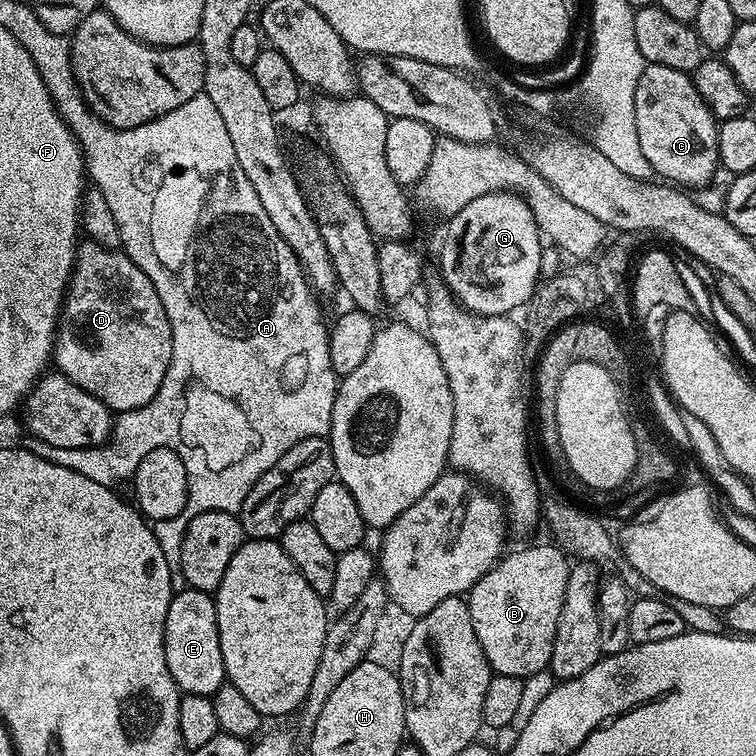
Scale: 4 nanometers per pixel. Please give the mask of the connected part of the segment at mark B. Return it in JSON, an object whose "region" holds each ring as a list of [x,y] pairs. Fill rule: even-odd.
{"region":[[[547,543],[520,548],[517,552],[509,551],[466,593],[474,634],[478,634],[478,642],[497,676],[529,678],[538,675],[543,668],[545,671],[552,663],[552,647],[558,630],[558,618],[562,614],[562,602],[566,598],[570,560],[555,543]]]}

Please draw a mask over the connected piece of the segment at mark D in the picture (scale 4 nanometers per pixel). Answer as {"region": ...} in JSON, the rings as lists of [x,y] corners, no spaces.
{"region":[[[95,242],[81,243],[76,266],[60,310],[60,322],[54,349],[55,367],[70,382],[82,386],[94,398],[98,398],[113,413],[138,410],[158,394],[162,378],[172,365],[172,331],[170,318],[158,298],[158,290],[141,268],[125,256],[123,251],[103,248]]]}

